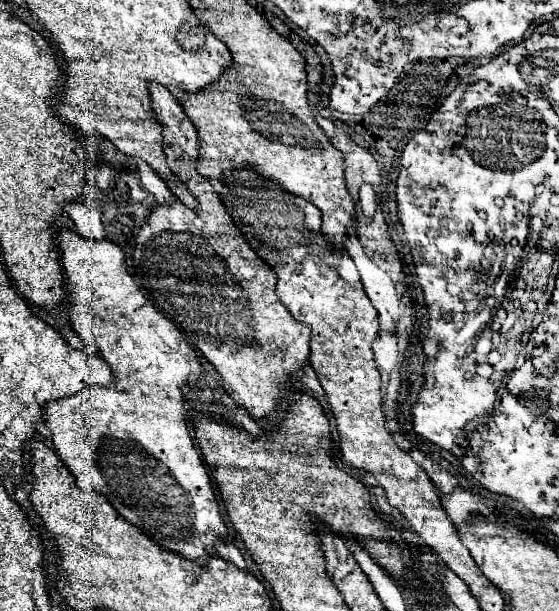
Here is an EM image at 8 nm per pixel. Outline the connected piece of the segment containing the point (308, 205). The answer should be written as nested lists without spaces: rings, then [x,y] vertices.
[[[298,202],[298,206],[302,206],[302,210],[306,210],[306,226],[318,226],[318,214],[320,210],[312,204],[312,202]]]

